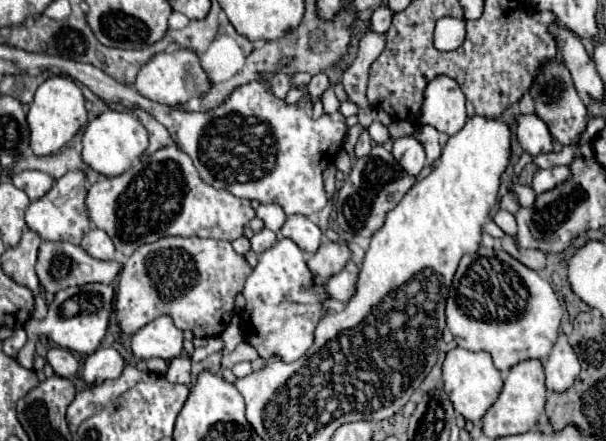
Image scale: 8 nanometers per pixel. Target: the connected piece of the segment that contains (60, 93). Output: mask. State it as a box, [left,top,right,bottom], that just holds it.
[27,75,87,157]

